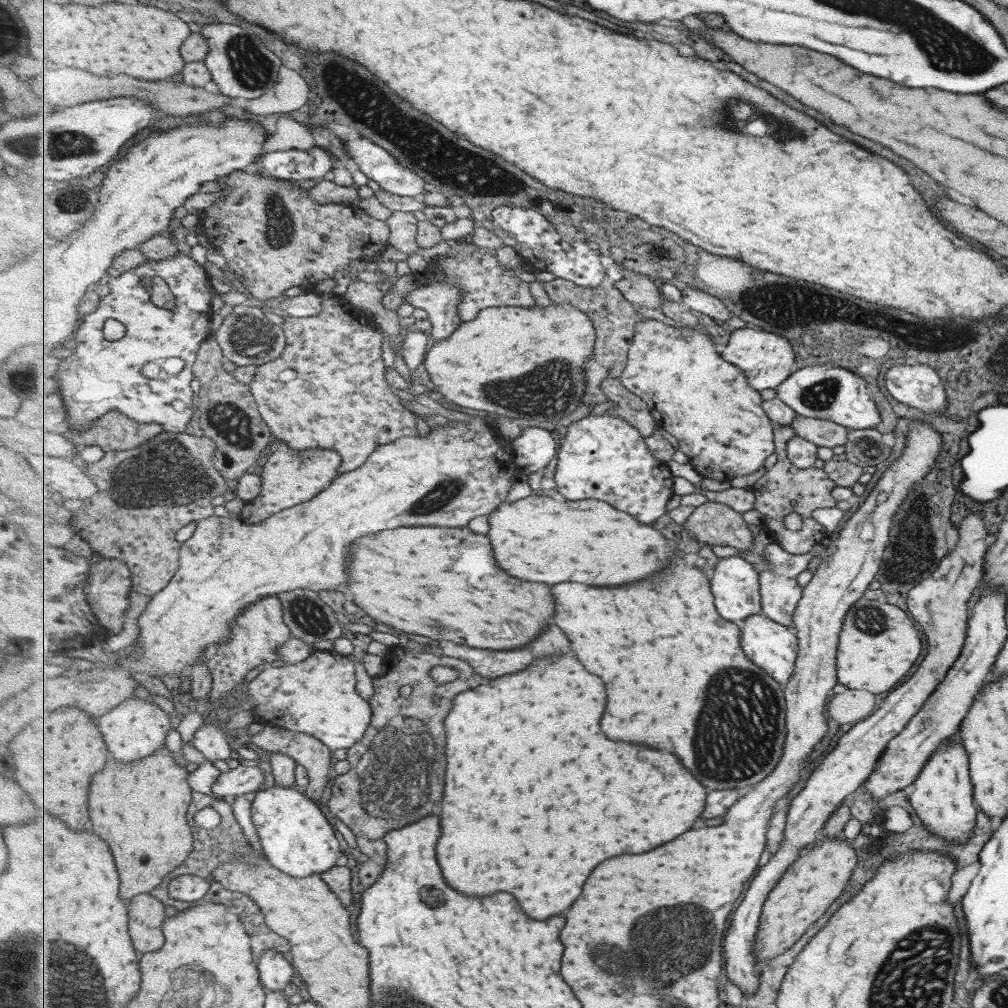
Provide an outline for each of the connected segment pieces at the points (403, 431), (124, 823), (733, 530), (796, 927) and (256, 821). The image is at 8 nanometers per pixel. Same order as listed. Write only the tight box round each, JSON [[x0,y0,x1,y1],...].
[[251,292,419,474],[89,747,196,900],[683,500,757,553],[756,839,856,965],[251,783,342,878]]

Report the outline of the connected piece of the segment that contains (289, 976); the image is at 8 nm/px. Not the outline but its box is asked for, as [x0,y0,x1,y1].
[259,948,295,991]

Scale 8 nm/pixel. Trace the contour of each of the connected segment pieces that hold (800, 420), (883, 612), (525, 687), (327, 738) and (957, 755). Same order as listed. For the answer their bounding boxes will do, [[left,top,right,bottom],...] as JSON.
[[791,415,850,449],[837,599,921,694],[437,656,707,920],[233,647,372,751],[908,740,977,844]]

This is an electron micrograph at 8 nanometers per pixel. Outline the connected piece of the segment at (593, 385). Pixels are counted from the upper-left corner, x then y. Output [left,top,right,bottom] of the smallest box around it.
[543,277,641,404]

